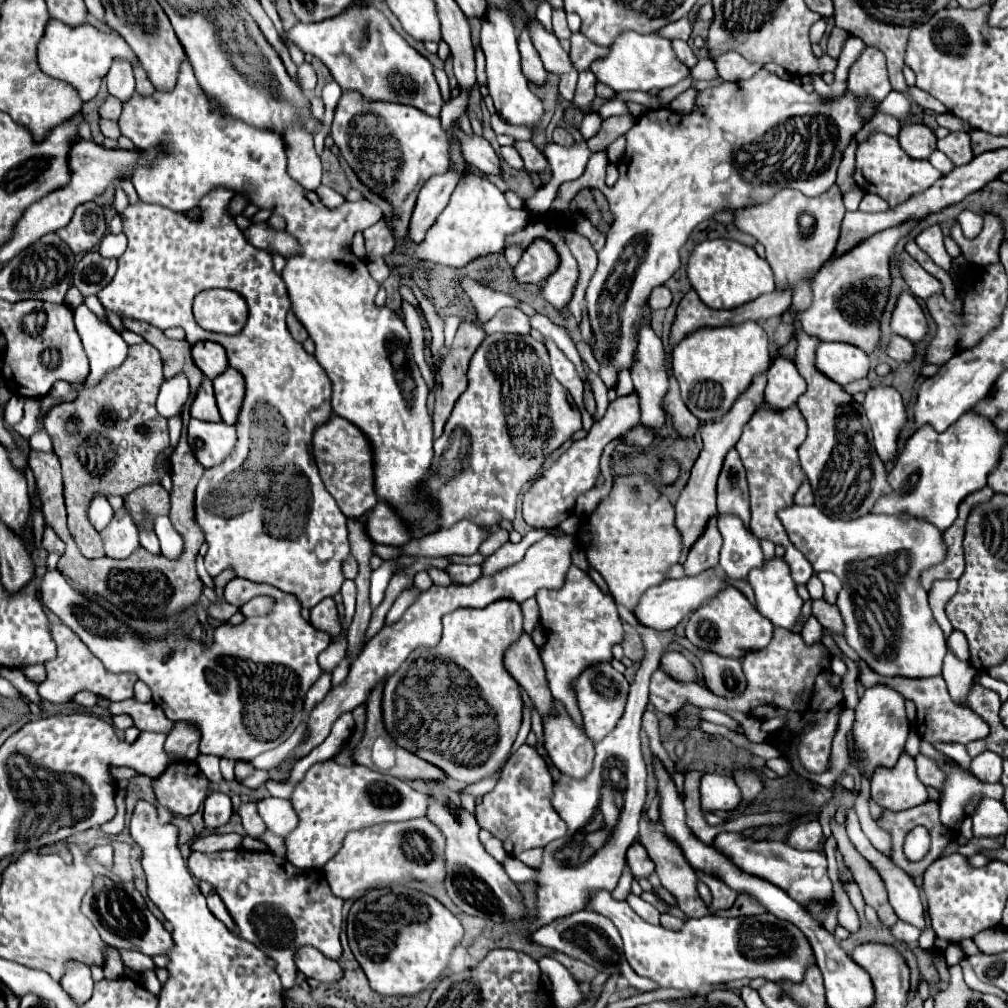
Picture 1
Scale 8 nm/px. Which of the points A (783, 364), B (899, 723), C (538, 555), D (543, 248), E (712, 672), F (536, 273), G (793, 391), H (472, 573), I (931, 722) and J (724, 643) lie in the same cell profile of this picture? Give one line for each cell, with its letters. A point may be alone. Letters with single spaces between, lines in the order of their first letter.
A G
B
C
D F
E
H
I
J

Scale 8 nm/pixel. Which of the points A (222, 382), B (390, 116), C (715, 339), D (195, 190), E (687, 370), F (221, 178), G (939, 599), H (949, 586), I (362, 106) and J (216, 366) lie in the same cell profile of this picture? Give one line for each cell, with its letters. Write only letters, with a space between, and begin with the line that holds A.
A
B I
C E
D F
G H
J

